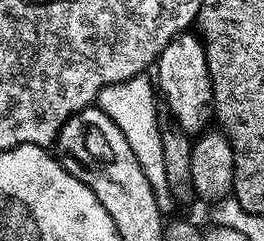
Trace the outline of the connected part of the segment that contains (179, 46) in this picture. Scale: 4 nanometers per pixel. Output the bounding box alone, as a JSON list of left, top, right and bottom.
[155,30,213,134]

